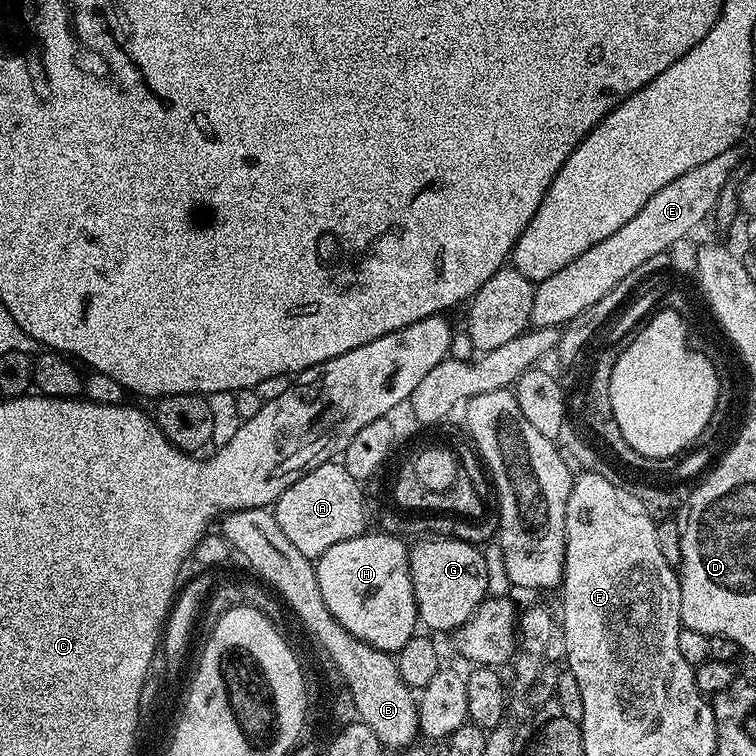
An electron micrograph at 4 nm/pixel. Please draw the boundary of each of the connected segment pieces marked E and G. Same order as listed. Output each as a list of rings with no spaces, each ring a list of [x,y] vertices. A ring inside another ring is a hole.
[[[739,147],[731,148],[718,154],[718,158],[710,158],[710,162],[702,162],[702,166],[694,166],[694,170],[686,170],[682,178],[674,178],[670,186],[658,190],[625,226],[619,227],[610,237],[595,243],[550,278],[539,281],[533,294],[531,325],[538,328],[563,327],[582,310],[598,302],[622,278],[626,278],[631,270],[636,270],[656,254],[669,251],[668,248],[674,247],[683,236],[690,235],[707,216],[709,219],[713,215],[723,184],[740,164],[740,151]]]
[[[420,540],[411,545],[408,554],[410,578],[414,586],[416,614],[429,633],[455,633],[471,618],[474,610],[488,596],[484,553],[477,545],[461,540]]]

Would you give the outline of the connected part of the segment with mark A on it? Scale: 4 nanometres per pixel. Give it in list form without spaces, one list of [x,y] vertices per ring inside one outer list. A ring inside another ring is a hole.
[[[329,462],[310,470],[300,476],[294,486],[290,486],[274,505],[274,515],[278,526],[282,526],[282,534],[294,542],[294,547],[302,550],[309,558],[318,558],[330,550],[330,546],[338,546],[338,542],[346,542],[355,536],[363,536],[366,531],[366,517],[364,515],[364,492],[361,481],[350,478],[343,463]]]

